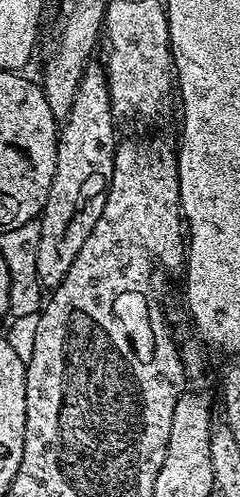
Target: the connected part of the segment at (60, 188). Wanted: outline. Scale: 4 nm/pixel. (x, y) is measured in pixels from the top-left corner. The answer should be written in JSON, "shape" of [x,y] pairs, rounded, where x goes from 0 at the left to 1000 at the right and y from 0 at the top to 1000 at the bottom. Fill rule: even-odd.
{"shape":[[[367,123],[342,145],[304,215],[238,266],[242,306],[221,366],[163,439],[171,483],[154,503],[154,547],[183,581],[221,584],[267,563],[342,489],[421,435],[496,284],[492,270],[479,270],[479,249],[488,235],[467,229],[442,139],[417,123]]]}

